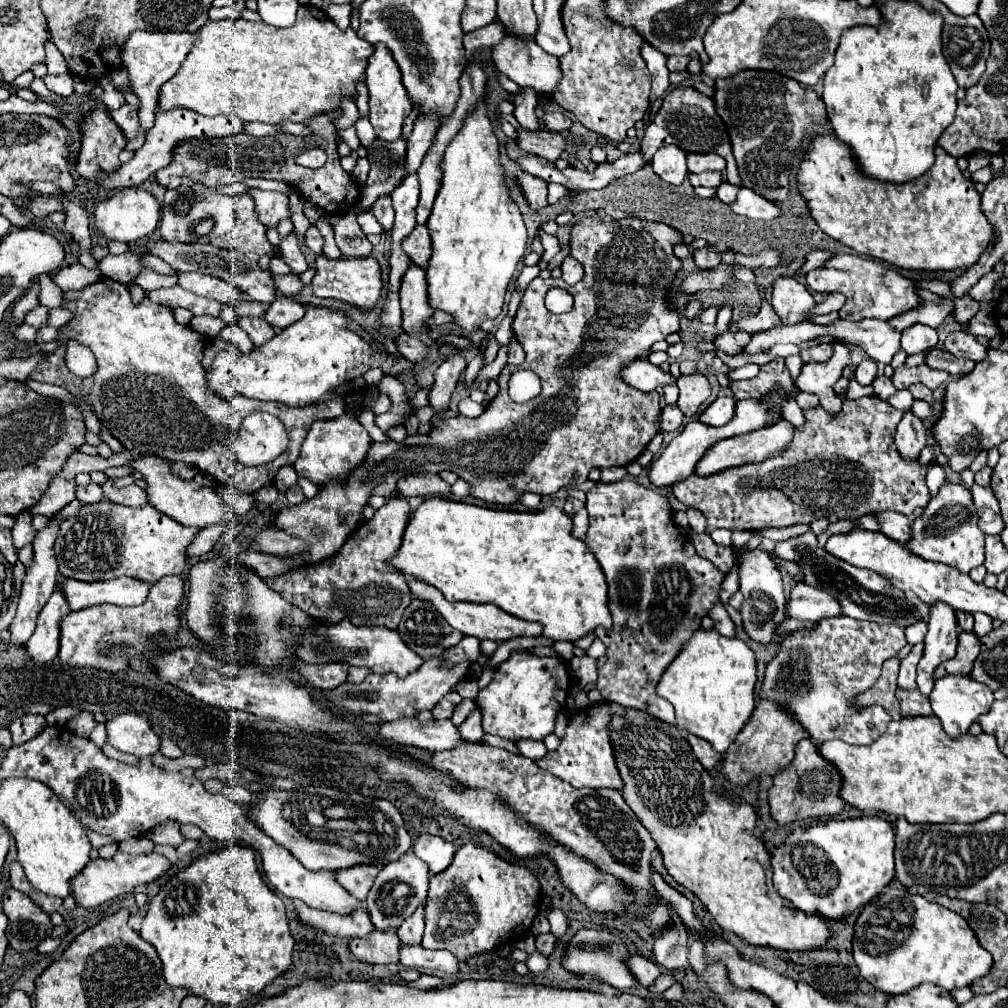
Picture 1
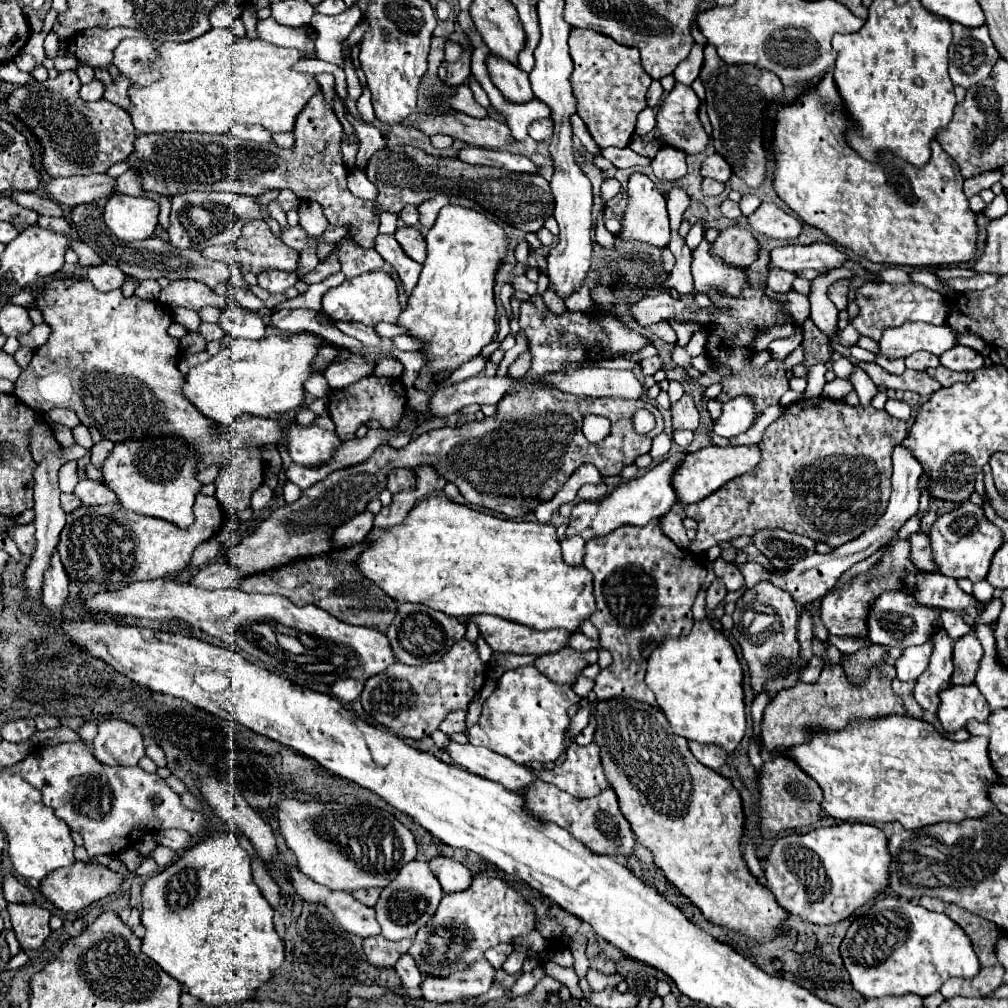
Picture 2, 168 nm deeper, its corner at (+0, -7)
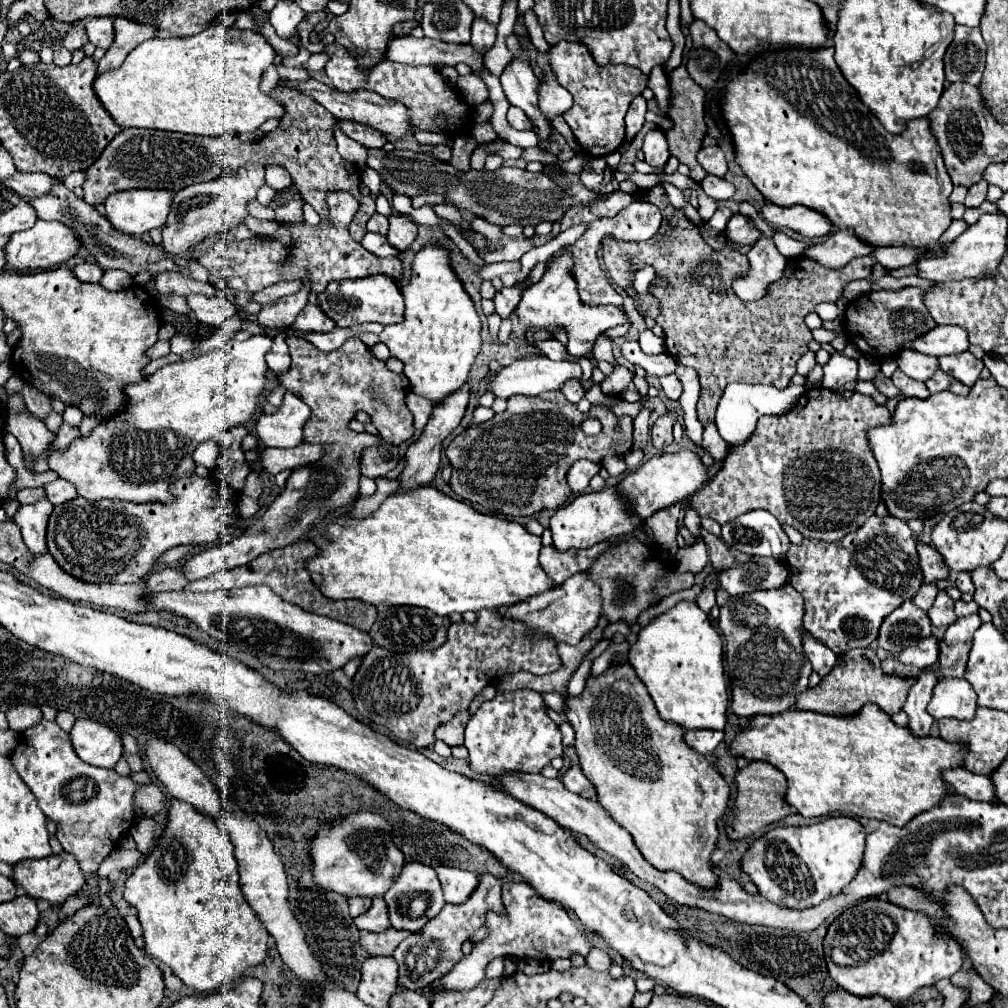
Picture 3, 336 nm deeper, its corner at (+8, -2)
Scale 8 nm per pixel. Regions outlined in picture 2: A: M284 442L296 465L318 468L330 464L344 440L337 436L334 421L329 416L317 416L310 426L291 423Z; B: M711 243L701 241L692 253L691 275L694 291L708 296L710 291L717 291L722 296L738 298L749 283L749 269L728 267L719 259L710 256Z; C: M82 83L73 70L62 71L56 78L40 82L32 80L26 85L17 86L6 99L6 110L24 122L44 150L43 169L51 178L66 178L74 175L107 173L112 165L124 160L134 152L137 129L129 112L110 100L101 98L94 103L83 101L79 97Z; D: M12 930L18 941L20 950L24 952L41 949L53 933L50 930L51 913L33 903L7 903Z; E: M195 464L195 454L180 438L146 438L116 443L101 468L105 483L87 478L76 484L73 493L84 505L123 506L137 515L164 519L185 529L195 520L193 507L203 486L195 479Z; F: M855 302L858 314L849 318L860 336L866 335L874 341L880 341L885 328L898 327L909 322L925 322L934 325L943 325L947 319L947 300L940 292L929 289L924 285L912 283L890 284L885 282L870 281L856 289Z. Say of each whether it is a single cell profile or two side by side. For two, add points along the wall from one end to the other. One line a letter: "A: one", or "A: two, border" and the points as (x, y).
A: one
B: one
C: one
D: one
E: two, border (104, 485), (116, 496), (121, 505)
F: one

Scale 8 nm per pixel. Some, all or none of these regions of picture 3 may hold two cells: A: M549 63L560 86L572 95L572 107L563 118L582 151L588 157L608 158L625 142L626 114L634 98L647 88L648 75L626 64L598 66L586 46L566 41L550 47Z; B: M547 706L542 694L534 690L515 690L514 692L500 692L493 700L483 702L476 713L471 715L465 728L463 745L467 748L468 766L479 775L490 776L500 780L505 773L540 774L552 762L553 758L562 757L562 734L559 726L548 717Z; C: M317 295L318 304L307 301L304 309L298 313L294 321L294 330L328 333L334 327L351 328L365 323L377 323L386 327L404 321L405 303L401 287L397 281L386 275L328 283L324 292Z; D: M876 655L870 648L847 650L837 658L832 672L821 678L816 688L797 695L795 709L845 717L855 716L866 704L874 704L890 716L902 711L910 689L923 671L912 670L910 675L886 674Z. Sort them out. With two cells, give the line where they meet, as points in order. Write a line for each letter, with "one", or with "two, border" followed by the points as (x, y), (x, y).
A: one
B: one
C: two, border (318, 304), (323, 313), (333, 321), (335, 326)
D: one

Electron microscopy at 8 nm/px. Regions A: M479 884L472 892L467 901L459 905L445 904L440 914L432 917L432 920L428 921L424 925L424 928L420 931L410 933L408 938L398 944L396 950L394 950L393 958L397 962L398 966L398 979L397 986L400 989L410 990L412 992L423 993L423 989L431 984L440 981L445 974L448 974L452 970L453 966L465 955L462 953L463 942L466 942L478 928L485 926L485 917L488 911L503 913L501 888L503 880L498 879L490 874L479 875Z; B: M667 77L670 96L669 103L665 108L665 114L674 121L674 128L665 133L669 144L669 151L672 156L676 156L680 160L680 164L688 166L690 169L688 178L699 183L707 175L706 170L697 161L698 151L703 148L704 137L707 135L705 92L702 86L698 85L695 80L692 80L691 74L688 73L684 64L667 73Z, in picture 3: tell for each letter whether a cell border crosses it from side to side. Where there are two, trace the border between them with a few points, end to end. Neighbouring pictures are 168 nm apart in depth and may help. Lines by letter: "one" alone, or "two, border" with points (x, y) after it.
A: one
B: one

